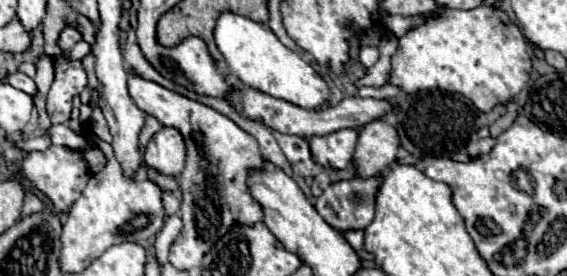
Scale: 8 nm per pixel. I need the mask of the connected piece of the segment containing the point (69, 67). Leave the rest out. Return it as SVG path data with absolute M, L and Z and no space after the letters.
M56 60L56 78L46 96L46 112L52 124L66 124L70 120L72 98L86 88L86 72L82 62Z

